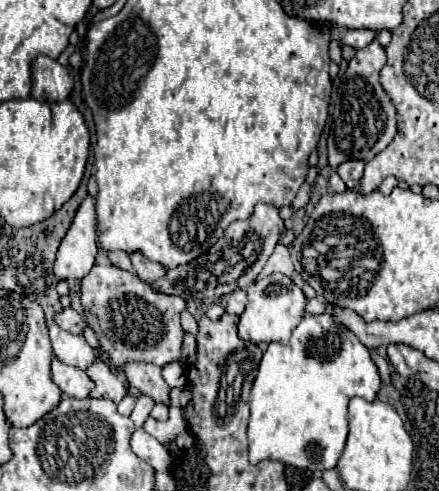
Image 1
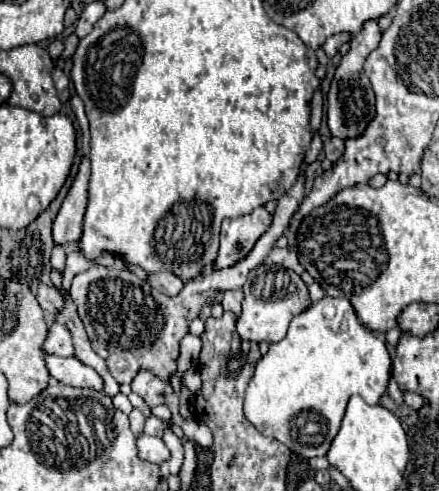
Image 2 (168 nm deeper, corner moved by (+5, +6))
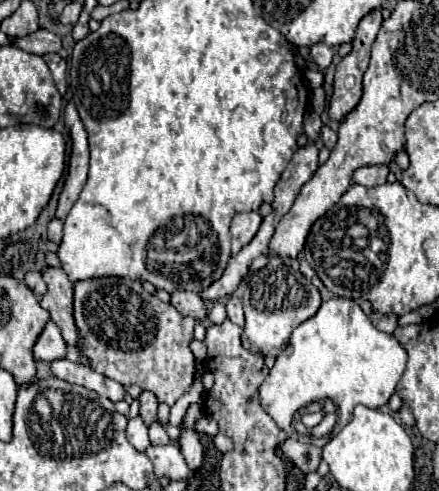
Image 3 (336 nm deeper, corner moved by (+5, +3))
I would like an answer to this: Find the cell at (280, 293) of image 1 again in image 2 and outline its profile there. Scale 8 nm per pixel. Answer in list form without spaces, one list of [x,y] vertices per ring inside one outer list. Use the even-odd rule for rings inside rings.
[[[264,262],[256,270],[252,270],[244,284],[244,302],[242,302],[242,314],[236,320],[236,330],[242,340],[254,340],[254,342],[278,342],[286,336],[290,320],[304,312],[310,306],[308,288],[302,282],[302,278],[280,264]]]

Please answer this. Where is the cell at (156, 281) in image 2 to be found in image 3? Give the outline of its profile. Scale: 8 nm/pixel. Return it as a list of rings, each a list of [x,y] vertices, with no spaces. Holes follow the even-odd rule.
[[[176,291],[172,293],[172,305],[182,313],[182,315],[190,315],[196,321],[204,321],[206,315],[206,307],[204,301],[198,293],[190,293],[190,291]]]

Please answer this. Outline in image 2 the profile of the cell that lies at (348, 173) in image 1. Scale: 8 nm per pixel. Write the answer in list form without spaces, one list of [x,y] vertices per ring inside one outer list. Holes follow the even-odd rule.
[[[330,138],[330,140],[326,140],[324,142],[324,154],[326,154],[326,158],[334,164],[334,162],[338,162],[340,158],[342,158],[342,154],[344,154],[344,140],[340,140],[340,138]]]

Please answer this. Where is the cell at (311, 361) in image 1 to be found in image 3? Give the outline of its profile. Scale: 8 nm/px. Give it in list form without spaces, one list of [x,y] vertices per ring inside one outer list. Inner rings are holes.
[[[334,297],[324,301],[314,317],[292,331],[290,345],[276,357],[276,365],[260,387],[260,403],[288,437],[322,447],[352,421],[354,405],[362,403],[370,409],[378,409],[388,403],[404,373],[406,361],[408,355],[394,335],[378,331],[370,317],[364,315],[360,305],[352,299]],[[320,399],[332,399],[338,407],[338,421],[332,433],[324,439],[298,435],[292,427],[294,413]]]

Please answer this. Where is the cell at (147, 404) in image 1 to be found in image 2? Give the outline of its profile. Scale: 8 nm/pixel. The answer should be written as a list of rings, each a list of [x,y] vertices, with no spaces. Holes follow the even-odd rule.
[[[134,408],[134,410],[130,412],[130,428],[132,428],[132,432],[134,432],[136,436],[142,432],[142,428],[144,428],[144,420],[146,420],[146,416],[144,416],[138,408]]]

